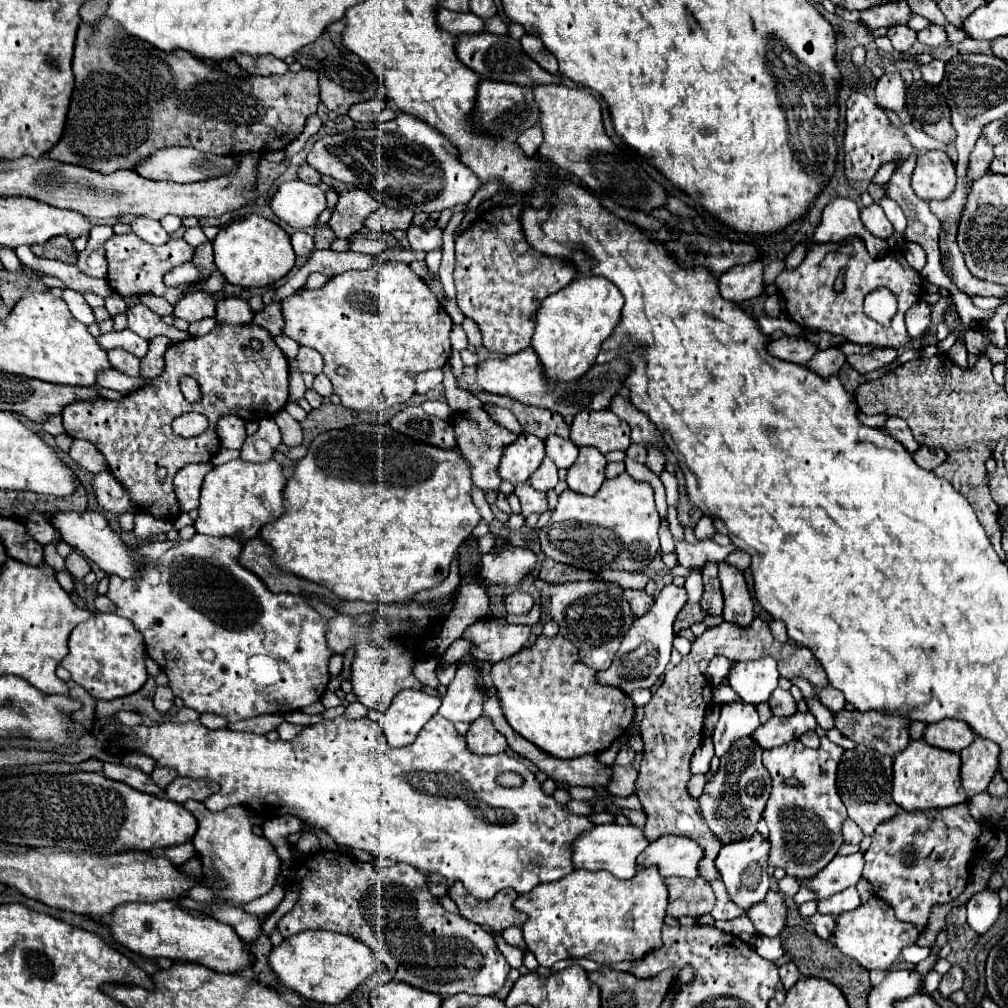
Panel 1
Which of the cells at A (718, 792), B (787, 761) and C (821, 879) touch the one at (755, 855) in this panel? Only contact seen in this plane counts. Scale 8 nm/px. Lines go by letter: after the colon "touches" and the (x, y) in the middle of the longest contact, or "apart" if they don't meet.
A: touches (739, 839)
B: touches (768, 851)
C: apart

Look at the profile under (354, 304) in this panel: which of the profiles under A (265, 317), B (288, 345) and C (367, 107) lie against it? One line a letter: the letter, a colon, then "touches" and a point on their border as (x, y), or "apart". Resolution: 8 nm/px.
A: touches (282, 316)
B: touches (292, 338)
C: apart

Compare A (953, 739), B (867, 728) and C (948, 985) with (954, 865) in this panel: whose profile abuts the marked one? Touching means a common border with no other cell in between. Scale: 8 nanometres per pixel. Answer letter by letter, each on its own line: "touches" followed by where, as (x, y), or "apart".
A: apart
B: apart
C: apart

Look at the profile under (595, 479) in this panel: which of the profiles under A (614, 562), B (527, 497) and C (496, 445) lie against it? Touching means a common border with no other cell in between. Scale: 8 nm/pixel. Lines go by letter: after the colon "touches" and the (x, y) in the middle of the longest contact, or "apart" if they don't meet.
A: touches (587, 494)
B: apart
C: apart

